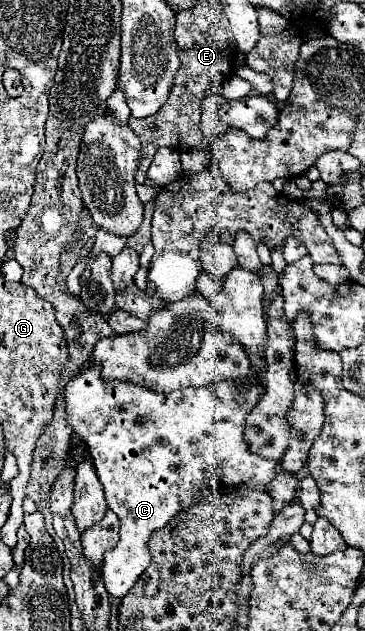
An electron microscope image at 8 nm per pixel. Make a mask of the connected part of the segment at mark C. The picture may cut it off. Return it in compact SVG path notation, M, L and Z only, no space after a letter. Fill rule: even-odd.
M88 367L88 369L82 369L82 371L80 371L80 373L78 373L78 375L76 375L76 377L74 377L74 379L70 379L70 383L68 383L68 385L66 385L66 395L64 395L64 399L66 399L66 411L68 411L68 423L70 423L70 425L72 425L72 427L74 427L74 433L76 433L76 435L78 435L78 437L80 437L80 439L82 439L82 441L84 441L84 443L86 443L86 445L88 445L88 447L90 447L90 455L92 455L92 457L94 457L94 467L96 467L96 471L98 471L98 477L100 477L100 481L102 481L102 485L104 485L104 491L106 491L106 501L108 501L108 507L110 507L110 509L112 509L112 511L114 511L114 513L116 513L116 515L118 515L118 517L120 517L120 541L118 541L118 545L116 545L116 547L114 547L114 549L110 549L110 551L106 551L106 555L104 555L104 561L102 561L102 579L104 579L104 585L106 585L106 589L108 589L108 593L110 593L110 595L112 595L112 597L118 597L118 599L122 599L122 597L124 597L124 595L126 595L126 593L128 593L128 591L130 591L130 589L132 589L132 587L134 587L134 583L136 583L136 581L138 581L138 577L140 577L140 573L142 573L142 571L144 571L144 569L146 569L146 567L148 567L148 563L150 563L150 547L148 547L148 539L150 539L150 535L152 535L152 533L154 533L154 531L156 531L156 529L162 529L162 527L166 527L166 523L168 523L168 521L170 521L170 519L172 519L172 517L174 517L174 515L178 515L178 511L182 511L182 509L186 509L186 507L192 507L192 505L194 505L194 503L200 503L200 502L201 502L201 503L202 503L202 501L210 501L210 499L214 499L214 498L209 498L209 496L207 496L207 493L208 493L208 494L209 494L209 492L211 492L211 493L212 493L212 492L213 492L213 491L214 491L214 489L212 489L212 488L211 488L211 487L209 487L209 486L210 486L210 485L212 485L212 475L213 475L213 474L215 474L215 473L220 473L220 477L218 477L218 479L220 479L220 491L222 491L222 492L219 492L219 490L215 490L215 491L214 491L214 493L218 493L218 494L219 494L219 495L220 495L220 496L222 496L222 495L225 495L225 494L226 494L226 493L229 493L229 492L232 492L232 491L246 491L246 489L256 489L256 491L266 491L266 487L270 487L270 483L272 483L272 481L274 481L274 479L276 479L276 477L278 477L278 475L282 475L282 473L286 473L286 469L284 469L284 467L282 467L282 459L278 459L278 461L274 461L274 459L268 459L268 457L262 457L262 455L256 455L256 453L252 453L252 451L250 451L250 443L248 443L248 441L246 441L246 439L244 439L244 433L246 433L246 417L248 417L248 413L250 413L250 411L252 411L252 407L254 407L254 405L258 405L258 401L260 401L260 399L262 399L262 393L264 393L264 389L262 389L262 381L258 381L258 379L256 379L256 377L254 377L254 375L250 375L250 377L248 377L248 379L246 379L246 387L244 387L244 389L238 389L238 381L228 381L228 379L222 379L222 381L218 381L218 383L210 383L210 385L204 385L204 387L190 387L190 389L186 389L186 397L184 397L184 393L182 393L182 391L174 391L174 393L168 393L168 395L166 395L166 393L156 393L156 391L148 391L148 389L142 389L142 387L136 387L136 385L130 385L130 383L118 383L118 381L102 381L102 379L100 379L100 373L98 373L98 367ZM174 453L176 453L176 461L178 461L178 483L176 483L176 477L174 477Z

